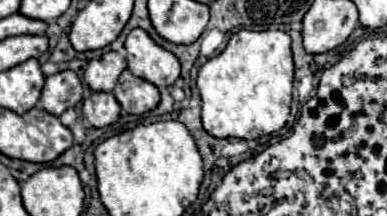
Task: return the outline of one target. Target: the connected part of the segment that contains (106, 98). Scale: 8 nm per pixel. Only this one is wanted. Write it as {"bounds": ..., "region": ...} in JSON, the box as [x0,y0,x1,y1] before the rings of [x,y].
{"bounds":[83,93,121,127],"region":[[[91,93],[83,101],[83,117],[91,127],[107,127],[119,121],[121,107],[113,93]]]}

